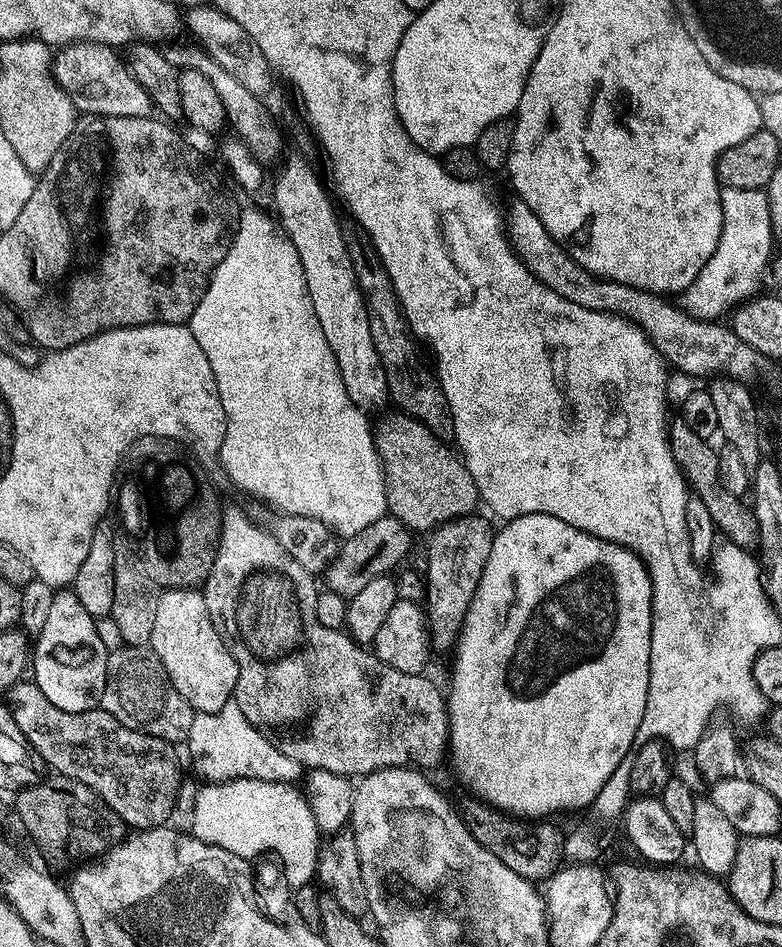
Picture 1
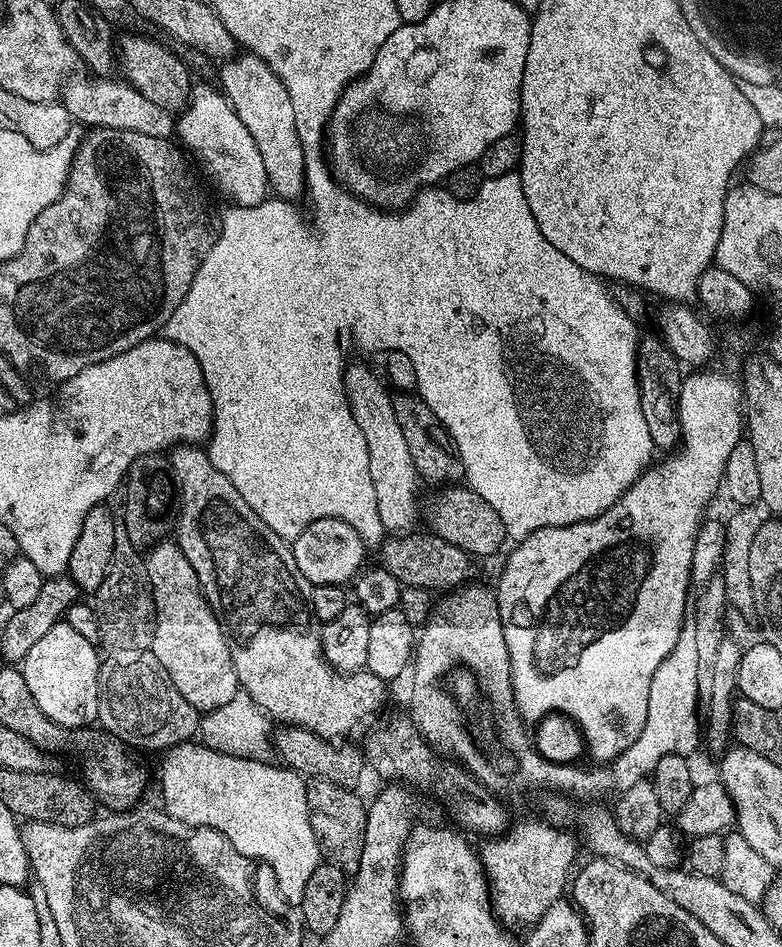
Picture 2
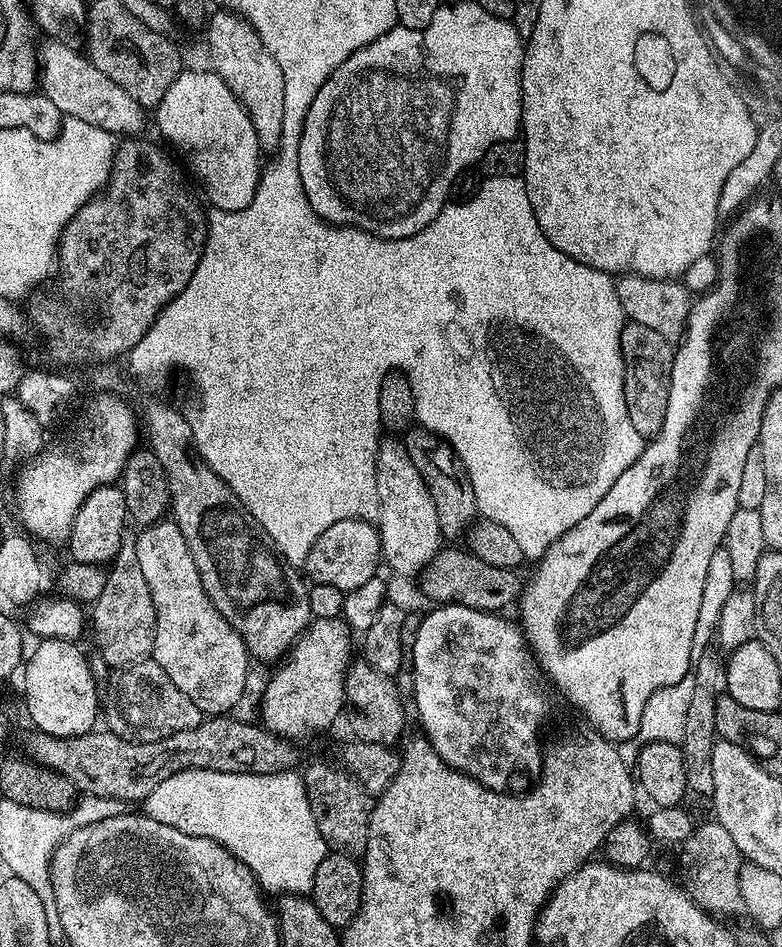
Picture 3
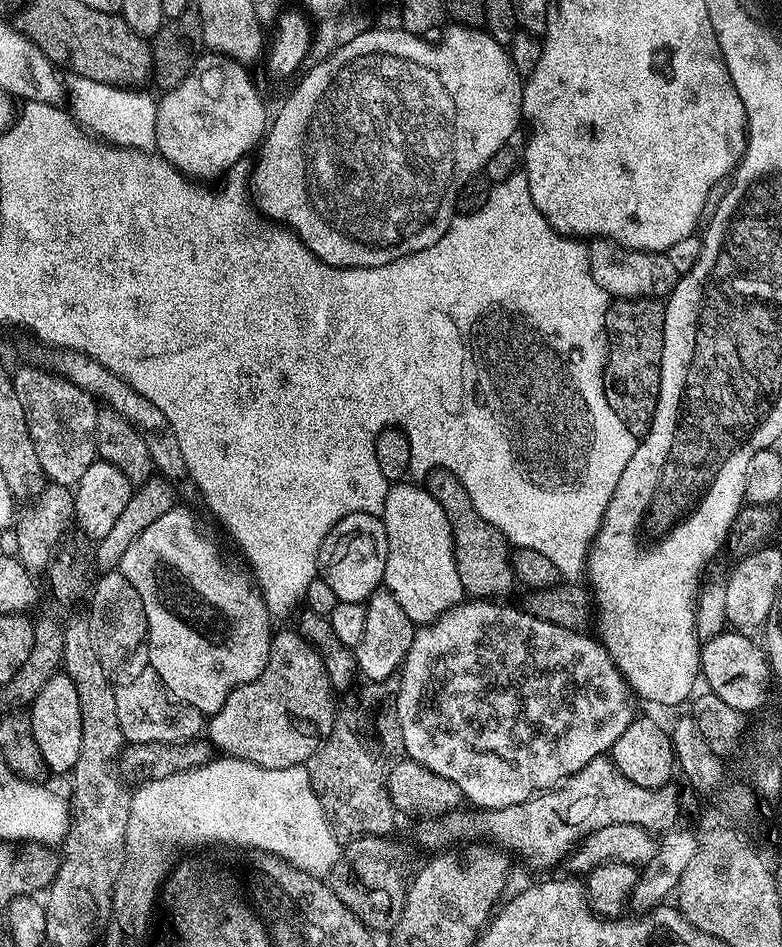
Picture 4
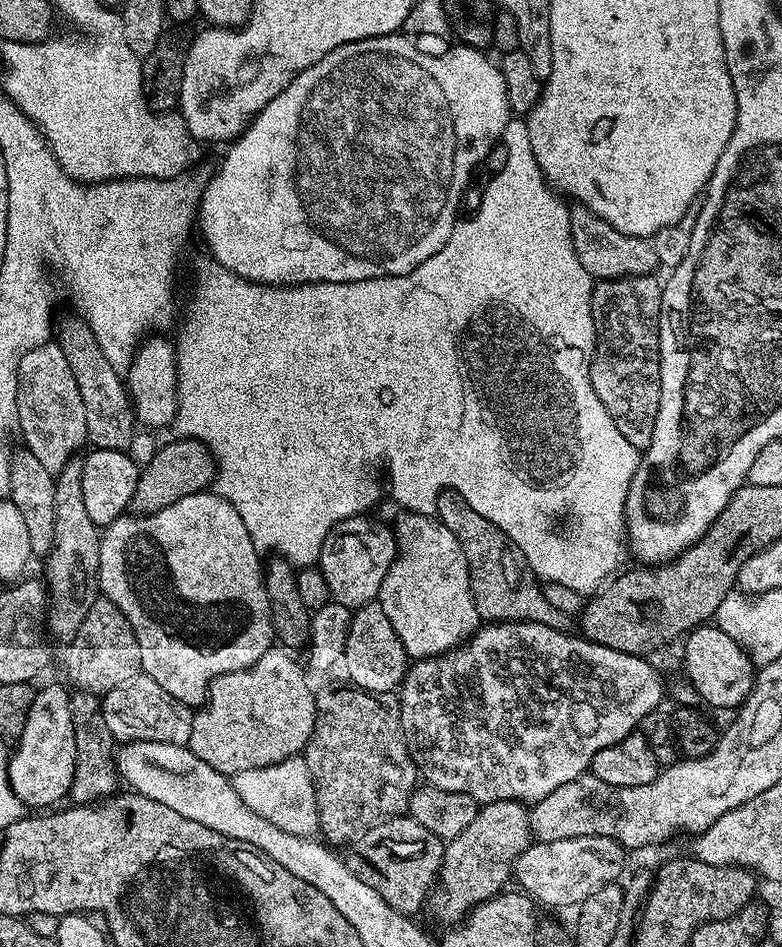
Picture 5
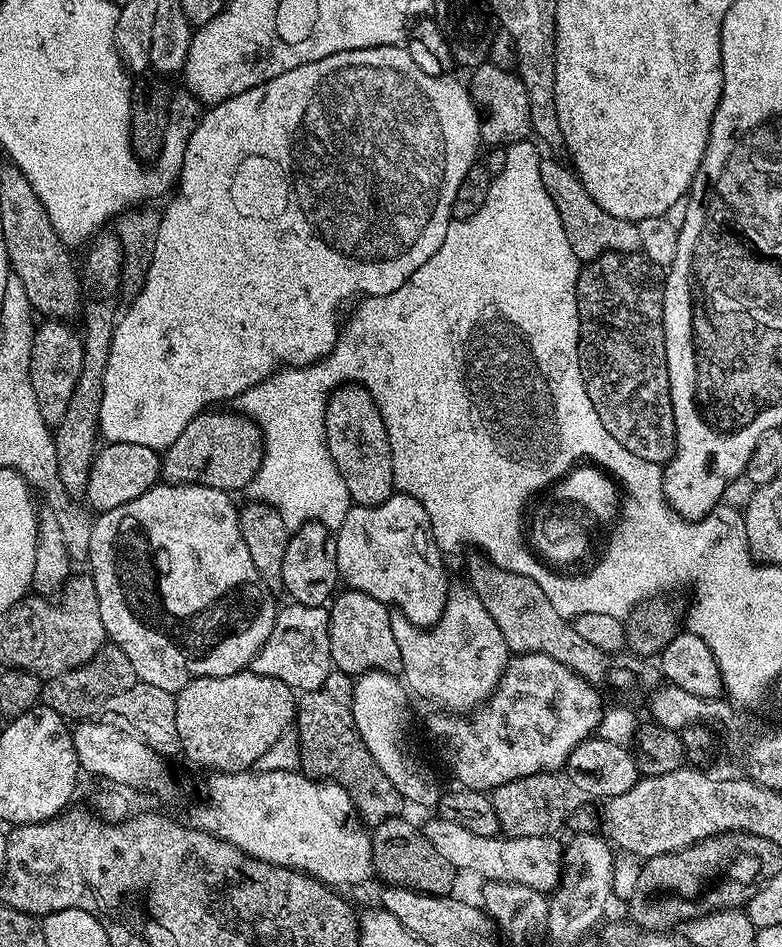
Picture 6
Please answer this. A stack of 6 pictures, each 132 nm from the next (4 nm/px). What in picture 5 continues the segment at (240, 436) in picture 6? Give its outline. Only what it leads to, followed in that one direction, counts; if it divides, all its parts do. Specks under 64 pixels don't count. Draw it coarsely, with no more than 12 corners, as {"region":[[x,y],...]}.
{"region":[[172,438],[140,469],[131,511],[149,516],[211,489],[216,460]]}

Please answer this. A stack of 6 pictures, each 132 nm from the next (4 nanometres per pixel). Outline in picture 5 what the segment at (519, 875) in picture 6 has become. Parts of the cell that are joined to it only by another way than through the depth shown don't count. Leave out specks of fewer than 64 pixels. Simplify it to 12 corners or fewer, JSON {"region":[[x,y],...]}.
{"region":[[604,835],[535,841],[514,880],[539,905],[577,907],[627,853]]}

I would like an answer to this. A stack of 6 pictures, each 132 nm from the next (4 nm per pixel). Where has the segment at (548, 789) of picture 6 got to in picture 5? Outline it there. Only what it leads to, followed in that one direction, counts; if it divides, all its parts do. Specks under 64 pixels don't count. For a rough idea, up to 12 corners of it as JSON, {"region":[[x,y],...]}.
{"region":[[518,800],[444,846],[426,904],[444,926],[505,891],[534,843]]}

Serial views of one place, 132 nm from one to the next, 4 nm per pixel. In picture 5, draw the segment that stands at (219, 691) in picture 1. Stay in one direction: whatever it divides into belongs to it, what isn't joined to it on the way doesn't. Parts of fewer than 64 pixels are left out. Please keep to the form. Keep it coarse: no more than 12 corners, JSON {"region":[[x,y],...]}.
{"region":[[212,490],[100,538],[143,675],[189,706],[274,644],[261,553]]}

